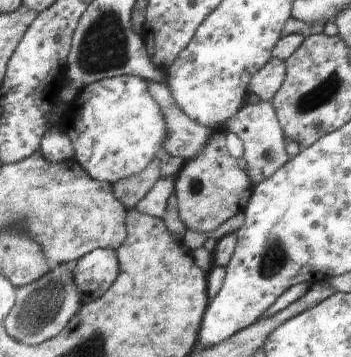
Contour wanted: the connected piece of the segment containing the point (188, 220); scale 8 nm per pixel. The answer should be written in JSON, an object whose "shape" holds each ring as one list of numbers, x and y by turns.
{"shape":[[222,129,216,130,215,137,203,154,186,161,174,181,173,194,177,200,180,220,187,229,201,233,215,231,228,219,244,212,250,195,253,195,248,175,238,167,238,161,226,149]]}

